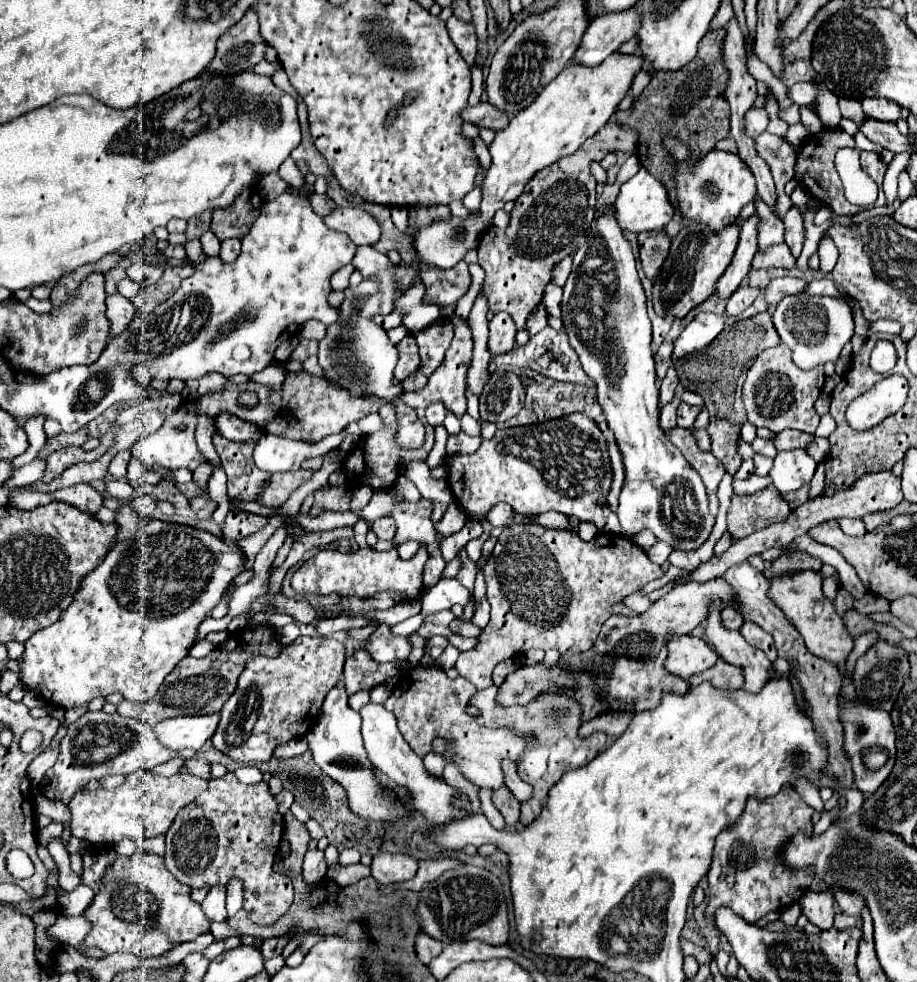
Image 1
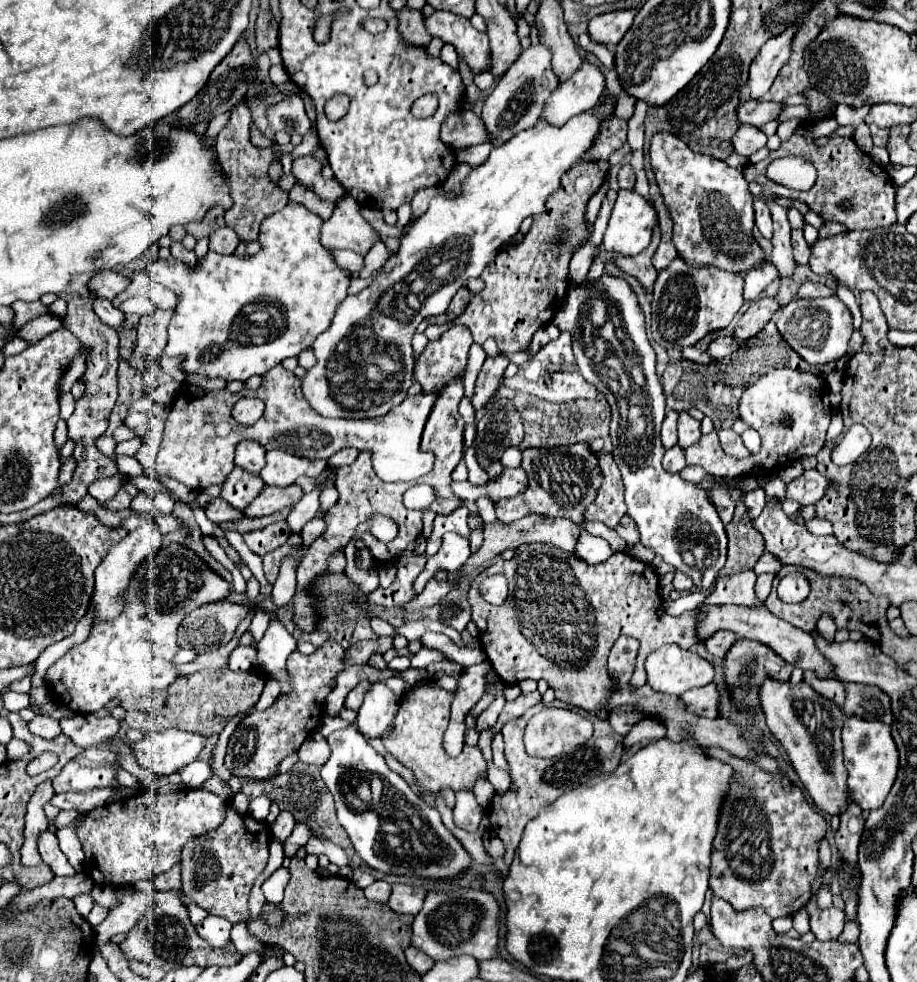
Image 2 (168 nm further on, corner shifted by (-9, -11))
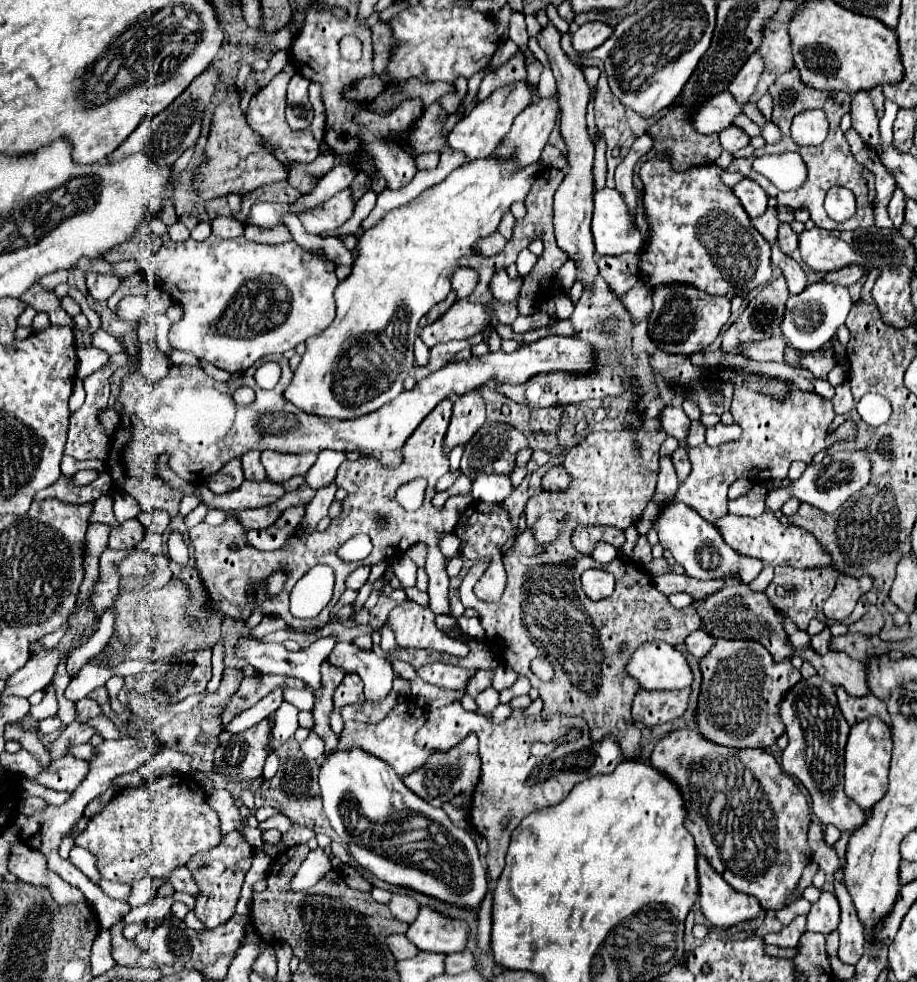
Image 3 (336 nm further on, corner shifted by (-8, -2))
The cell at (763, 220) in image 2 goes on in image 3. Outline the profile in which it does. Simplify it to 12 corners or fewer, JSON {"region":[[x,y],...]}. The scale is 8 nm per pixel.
{"region":[[752,179],[734,185],[740,199],[752,219],[764,215],[768,195]]}

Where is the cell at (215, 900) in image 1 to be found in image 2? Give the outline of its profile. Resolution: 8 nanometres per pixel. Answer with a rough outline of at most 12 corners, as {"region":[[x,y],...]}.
{"region":[[207,916],[195,926],[211,946],[227,946],[231,922]]}

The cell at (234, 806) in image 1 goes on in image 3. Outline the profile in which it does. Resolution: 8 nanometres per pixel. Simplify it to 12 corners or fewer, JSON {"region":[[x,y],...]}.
{"region":[[240,831],[196,853],[194,913],[208,929],[234,915],[256,849]]}

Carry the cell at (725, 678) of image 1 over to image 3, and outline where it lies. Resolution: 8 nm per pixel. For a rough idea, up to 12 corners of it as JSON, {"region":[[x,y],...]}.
{"region":[[688,689],[634,697],[632,719],[660,725],[684,715]]}

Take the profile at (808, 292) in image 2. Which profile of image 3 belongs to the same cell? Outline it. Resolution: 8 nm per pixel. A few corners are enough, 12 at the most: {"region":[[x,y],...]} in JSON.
{"region":[[852,265],[826,273],[822,281],[848,285],[856,283],[864,269]]}

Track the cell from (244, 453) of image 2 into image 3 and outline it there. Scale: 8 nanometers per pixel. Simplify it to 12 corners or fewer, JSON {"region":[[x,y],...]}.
{"region":[[248,451],[242,457],[246,479],[264,481],[260,451]]}

